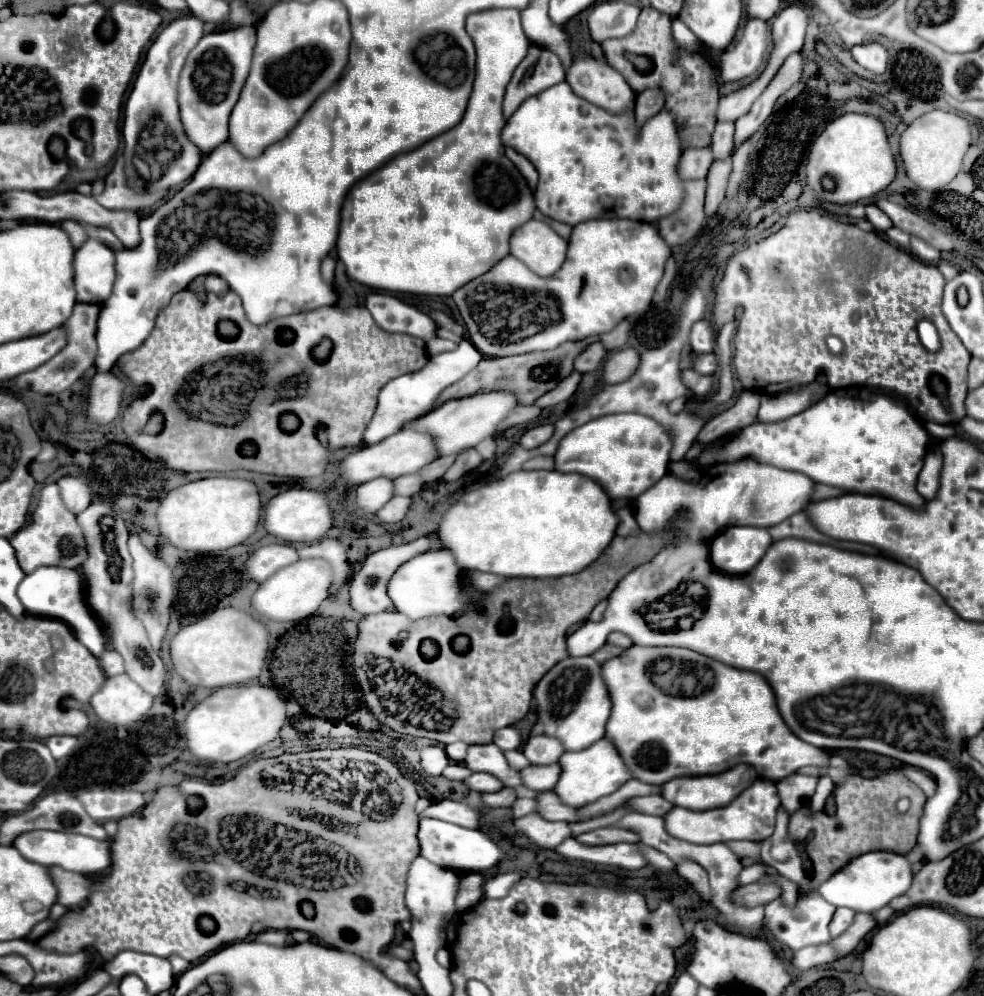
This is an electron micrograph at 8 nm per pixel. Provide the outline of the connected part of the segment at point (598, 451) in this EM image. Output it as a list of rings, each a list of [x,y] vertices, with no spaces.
[[[612,414],[590,420],[562,438],[556,452],[558,472],[586,474],[600,482],[612,500],[634,500],[668,474],[672,432],[644,414]]]

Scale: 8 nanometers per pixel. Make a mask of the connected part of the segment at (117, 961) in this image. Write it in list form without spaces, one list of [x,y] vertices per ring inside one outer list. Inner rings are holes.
[[[122,952],[114,960],[106,962],[108,966],[104,968],[114,980],[120,980],[122,976],[130,974],[130,968],[134,968],[134,958],[136,956],[148,956],[148,954],[134,954],[134,952]]]

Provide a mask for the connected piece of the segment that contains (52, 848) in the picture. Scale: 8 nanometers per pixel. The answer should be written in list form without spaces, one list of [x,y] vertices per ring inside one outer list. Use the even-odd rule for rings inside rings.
[[[34,830],[20,834],[14,840],[14,846],[20,850],[24,858],[30,858],[38,864],[44,866],[62,866],[64,870],[78,872],[84,876],[96,876],[102,874],[110,864],[112,864],[112,842],[110,840],[96,840],[84,834],[66,834],[66,832],[44,832],[44,830]]]

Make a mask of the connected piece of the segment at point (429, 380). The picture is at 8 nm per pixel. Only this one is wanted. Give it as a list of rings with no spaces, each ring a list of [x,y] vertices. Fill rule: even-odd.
[[[462,340],[456,350],[431,356],[422,370],[390,380],[380,390],[378,408],[376,408],[376,414],[374,414],[372,422],[370,422],[370,426],[366,428],[364,442],[366,444],[376,444],[376,442],[392,436],[394,432],[402,430],[404,424],[420,418],[422,414],[428,414],[430,410],[434,410],[438,394],[442,394],[442,390],[452,386],[454,382],[462,380],[470,370],[474,370],[474,366],[478,366],[480,360],[482,360],[482,354],[468,340]]]

